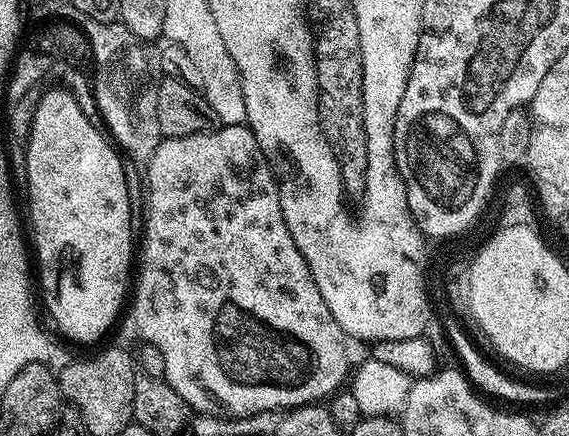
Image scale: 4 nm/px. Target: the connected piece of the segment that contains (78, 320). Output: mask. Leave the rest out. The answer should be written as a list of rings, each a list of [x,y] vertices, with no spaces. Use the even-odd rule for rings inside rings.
[[[67,87],[48,88],[34,112],[32,128],[26,141],[28,153],[24,156],[24,172],[28,175],[26,220],[32,223],[30,240],[34,245],[35,263],[36,260],[40,263],[38,284],[44,287],[44,304],[57,330],[66,339],[77,340],[80,344],[92,344],[111,330],[120,307],[123,304],[125,307],[130,292],[128,271],[134,268],[134,234],[130,230],[128,201],[130,189],[122,170],[121,153],[114,147],[113,141],[94,125],[92,118],[82,114]]]

